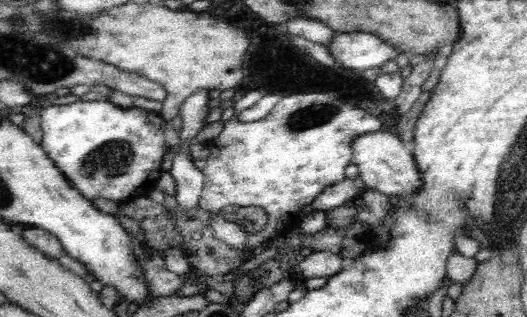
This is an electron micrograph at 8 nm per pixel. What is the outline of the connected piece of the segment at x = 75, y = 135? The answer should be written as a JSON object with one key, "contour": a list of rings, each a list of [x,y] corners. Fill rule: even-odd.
{"contour":[[[74,102],[67,106],[50,105],[39,114],[43,135],[38,142],[51,158],[56,168],[67,177],[75,189],[88,200],[103,198],[112,202],[125,203],[155,190],[162,174],[164,152],[167,149],[160,114],[136,107],[123,108],[105,102]]]}

